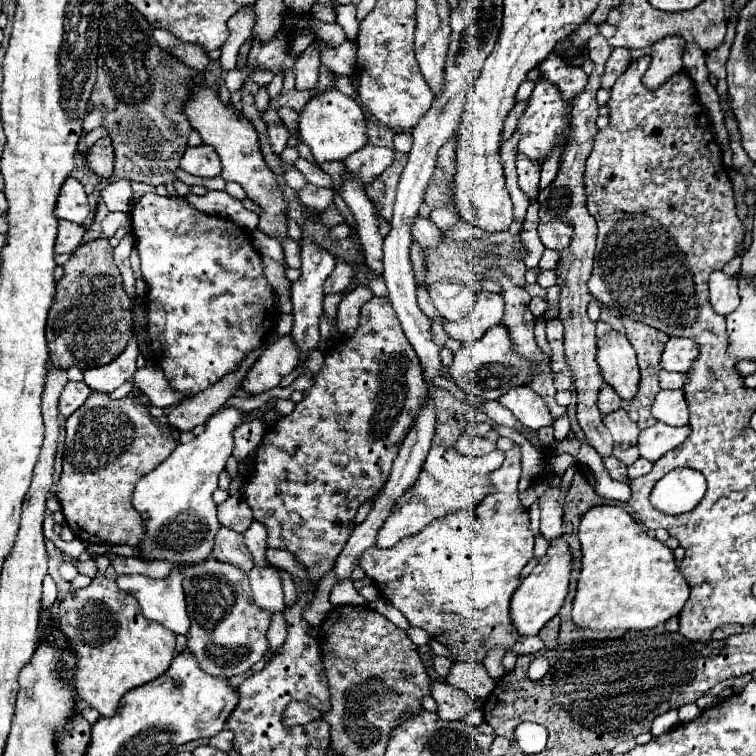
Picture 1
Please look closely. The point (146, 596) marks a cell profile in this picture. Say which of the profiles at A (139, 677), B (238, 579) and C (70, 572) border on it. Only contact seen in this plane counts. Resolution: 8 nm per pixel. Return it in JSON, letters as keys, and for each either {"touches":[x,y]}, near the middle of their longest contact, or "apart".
{"A":{"touches":[141,610]},"B":{"touches":[185,603]},"C":"apart"}

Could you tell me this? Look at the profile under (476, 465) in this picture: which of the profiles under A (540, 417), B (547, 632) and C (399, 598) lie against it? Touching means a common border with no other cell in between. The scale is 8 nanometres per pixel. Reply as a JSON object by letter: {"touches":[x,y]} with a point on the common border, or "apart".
{"A":"apart","B":"apart","C":{"touches":[450,513]}}

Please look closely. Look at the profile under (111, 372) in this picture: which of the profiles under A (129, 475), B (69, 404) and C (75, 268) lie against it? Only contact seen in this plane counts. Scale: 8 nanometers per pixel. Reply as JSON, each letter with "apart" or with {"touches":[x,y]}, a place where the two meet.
{"A":{"touches":[100,391]},"B":{"touches":[87,385]},"C":{"touches":[113,358]}}

